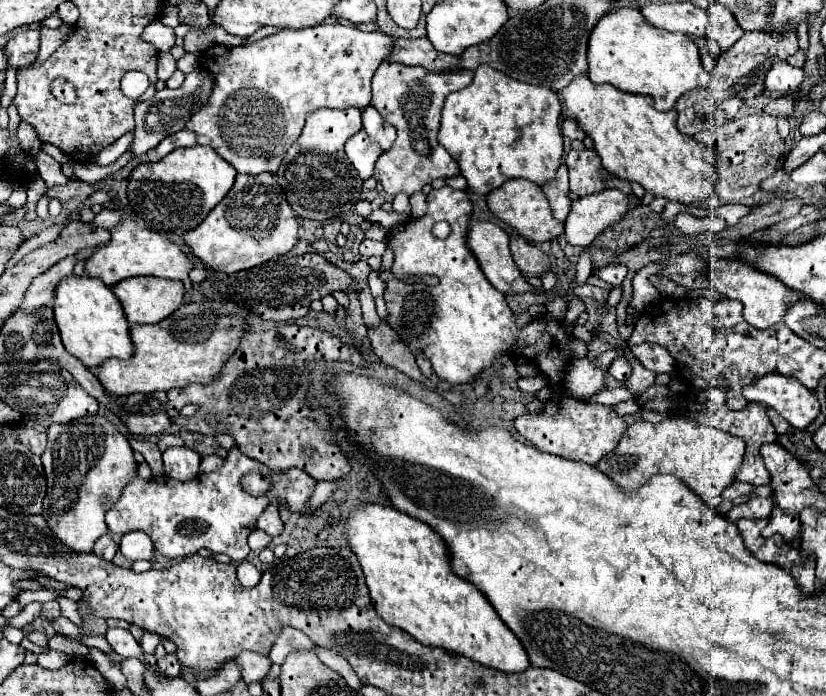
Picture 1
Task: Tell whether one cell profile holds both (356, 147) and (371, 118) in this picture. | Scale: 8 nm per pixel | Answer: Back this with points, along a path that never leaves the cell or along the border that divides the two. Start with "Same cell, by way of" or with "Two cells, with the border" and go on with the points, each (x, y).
Two cells, with the border (363, 130), (366, 131), (368, 137), (371, 138), (373, 142), (376, 142), (379, 145), (379, 148), (383, 152)

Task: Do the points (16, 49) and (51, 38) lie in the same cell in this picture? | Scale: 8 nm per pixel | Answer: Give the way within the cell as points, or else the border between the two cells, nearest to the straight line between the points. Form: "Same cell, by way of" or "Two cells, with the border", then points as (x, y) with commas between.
Two cells, with the border (31, 66), (32, 61), (34, 61), (34, 59), (37, 57), (39, 51), (41, 39), (40, 30)

